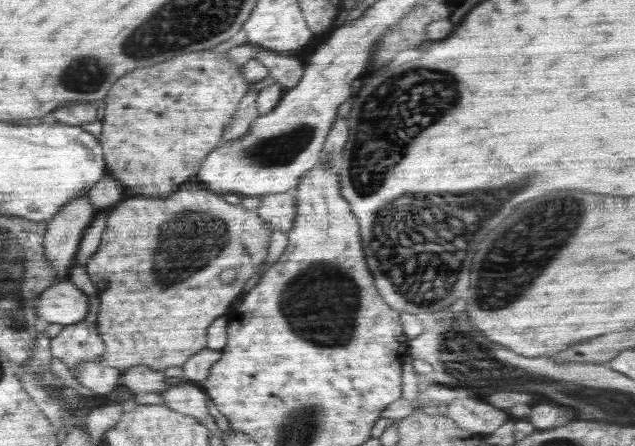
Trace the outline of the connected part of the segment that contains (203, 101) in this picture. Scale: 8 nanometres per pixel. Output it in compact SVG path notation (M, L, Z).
M211 49L203 51L195 51L193 53L186 53L185 55L177 55L172 57L169 61L164 61L151 67L140 67L126 73L123 77L120 77L107 92L107 96L104 98L105 114L102 119L102 133L100 135L100 144L103 149L103 155L108 168L108 173L117 179L121 187L121 191L124 196L151 196L151 197L165 197L177 191L181 187L181 183L185 183L191 180L197 174L197 171L201 169L201 163L207 154L211 153L211 150L217 147L219 140L221 140L221 134L225 132L225 127L229 124L229 120L233 118L235 110L238 110L239 101L246 95L251 89L251 84L245 81L245 77L241 75L241 65L235 65L227 59L227 53L216 53Z

